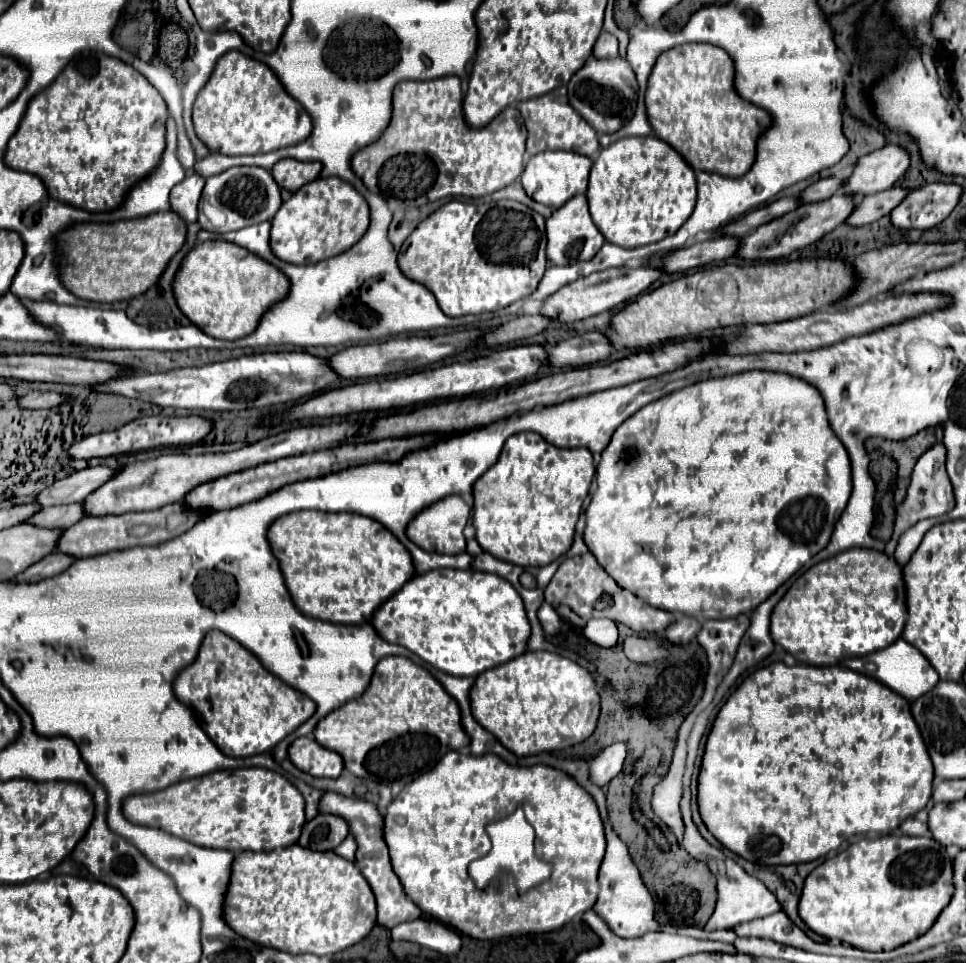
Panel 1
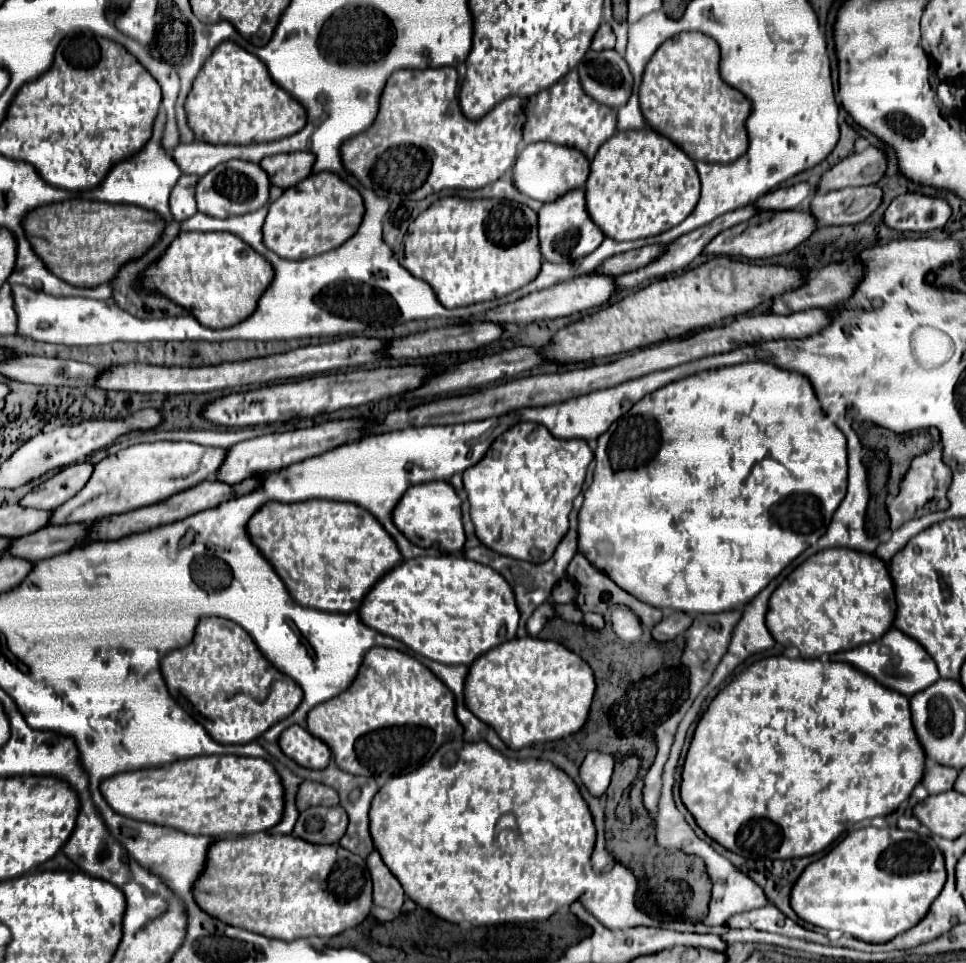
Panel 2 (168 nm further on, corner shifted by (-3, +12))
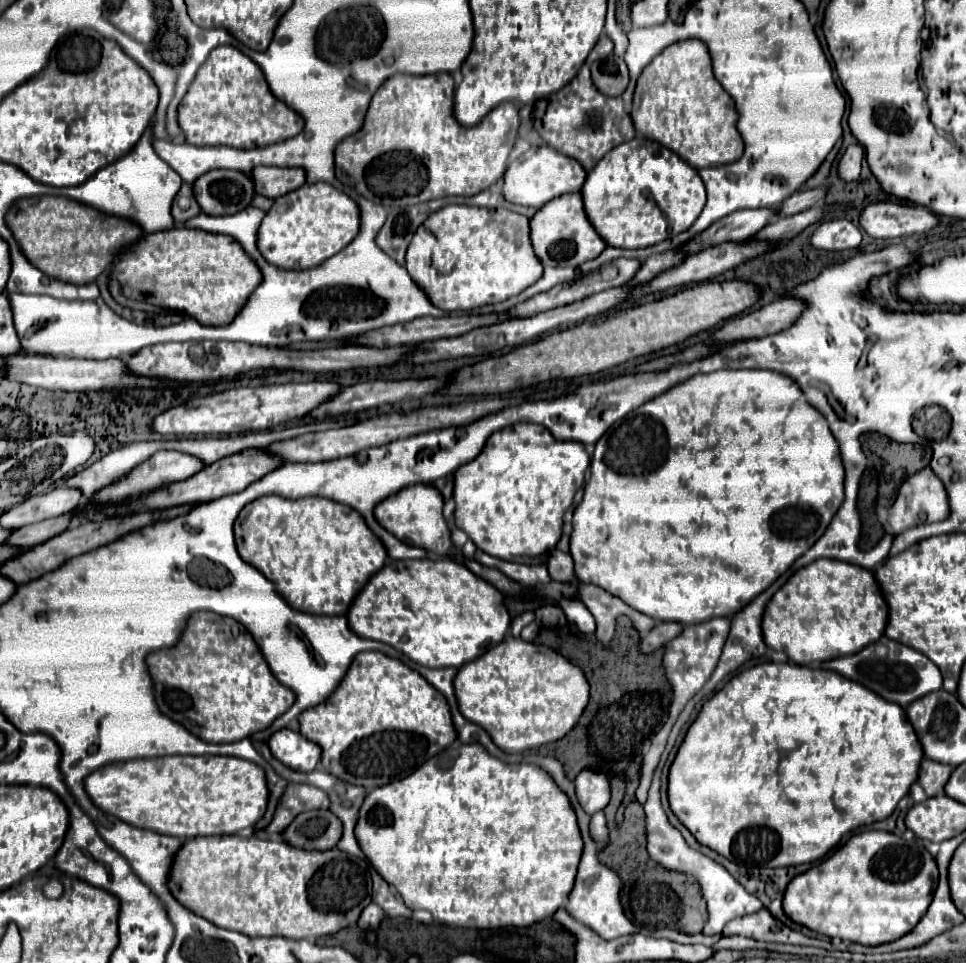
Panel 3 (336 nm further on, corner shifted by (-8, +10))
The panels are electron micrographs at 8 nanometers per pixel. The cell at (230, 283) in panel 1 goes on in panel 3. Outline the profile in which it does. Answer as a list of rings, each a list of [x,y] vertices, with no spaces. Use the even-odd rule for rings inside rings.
[[[172,227],[166,231],[142,235],[140,241],[124,249],[120,259],[108,273],[110,295],[122,307],[146,313],[152,313],[156,309],[168,309],[180,315],[190,315],[202,325],[228,325],[244,307],[246,299],[260,285],[260,281],[262,281],[260,269],[244,253],[244,249],[234,237],[186,227]]]

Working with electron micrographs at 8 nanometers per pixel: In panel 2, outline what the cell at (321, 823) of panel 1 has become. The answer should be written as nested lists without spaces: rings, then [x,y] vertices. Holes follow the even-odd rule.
[[[311,807],[305,809],[293,835],[309,843],[339,843],[347,829],[347,813],[343,807]]]

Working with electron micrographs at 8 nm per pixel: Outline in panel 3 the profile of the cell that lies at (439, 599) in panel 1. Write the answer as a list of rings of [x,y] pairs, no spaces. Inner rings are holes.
[[[388,559],[388,563],[384,563],[384,567],[376,575],[372,575],[364,591],[356,595],[352,607],[348,607],[346,619],[356,635],[388,643],[418,665],[456,669],[500,643],[510,629],[510,615],[504,605],[502,593],[484,579],[476,577],[464,565],[450,559]]]

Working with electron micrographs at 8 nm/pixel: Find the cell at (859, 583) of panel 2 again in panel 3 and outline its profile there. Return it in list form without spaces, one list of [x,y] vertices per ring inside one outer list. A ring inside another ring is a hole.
[[[820,559],[798,569],[768,601],[762,635],[770,649],[784,651],[796,665],[808,665],[810,661],[828,661],[842,655],[852,655],[884,635],[888,621],[888,605],[880,593],[880,587],[872,571],[858,565],[840,563],[836,559]]]

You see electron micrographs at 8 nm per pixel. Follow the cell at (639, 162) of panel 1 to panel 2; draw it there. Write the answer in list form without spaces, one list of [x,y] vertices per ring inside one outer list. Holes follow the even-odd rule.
[[[655,129],[617,131],[599,147],[591,161],[585,195],[591,219],[607,237],[635,241],[679,225],[695,209],[699,201],[699,175],[693,159]]]

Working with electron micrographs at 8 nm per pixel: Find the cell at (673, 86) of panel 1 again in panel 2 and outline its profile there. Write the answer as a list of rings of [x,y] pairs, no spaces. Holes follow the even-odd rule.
[[[683,31],[655,51],[643,73],[639,103],[647,123],[679,145],[693,161],[731,163],[749,147],[745,121],[751,113],[751,101],[721,79],[719,61],[721,51],[715,39]]]

